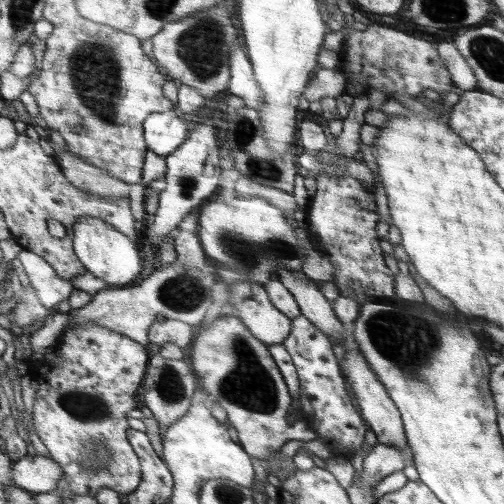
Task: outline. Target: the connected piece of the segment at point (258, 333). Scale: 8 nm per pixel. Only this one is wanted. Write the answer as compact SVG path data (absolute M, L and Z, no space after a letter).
M250 281L234 282L230 286L230 290L232 290L231 298L234 298L236 302L236 314L234 315L243 320L248 331L256 339L266 342L268 345L275 345L281 344L291 335L291 330L293 329L292 320L271 304L267 290L262 284Z

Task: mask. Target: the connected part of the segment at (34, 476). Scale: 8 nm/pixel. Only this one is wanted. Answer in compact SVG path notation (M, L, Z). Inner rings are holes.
M26 456L13 465L13 480L16 484L23 486L26 490L36 493L56 491L58 482L65 478L65 468L52 456Z

